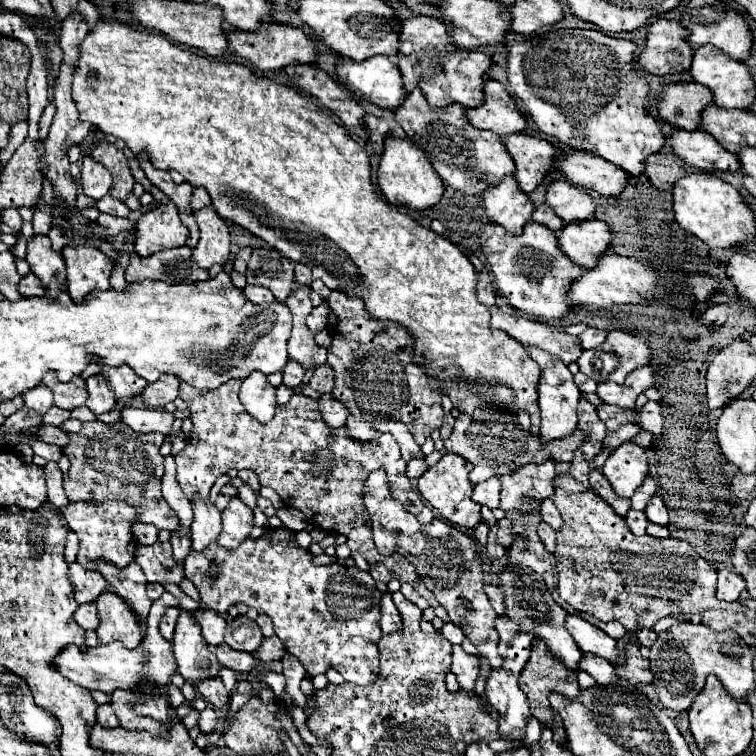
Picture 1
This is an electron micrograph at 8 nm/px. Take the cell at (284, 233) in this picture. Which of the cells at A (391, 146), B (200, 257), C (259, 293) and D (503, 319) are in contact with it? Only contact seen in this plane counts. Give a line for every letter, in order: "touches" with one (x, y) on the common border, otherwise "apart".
A: touches (385, 199)
B: touches (218, 214)
C: apart
D: touches (503, 330)

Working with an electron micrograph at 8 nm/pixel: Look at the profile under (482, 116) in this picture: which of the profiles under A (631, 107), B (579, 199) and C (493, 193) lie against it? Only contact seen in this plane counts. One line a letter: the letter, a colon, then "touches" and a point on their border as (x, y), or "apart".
A: touches (512, 95)
B: apart
C: apart

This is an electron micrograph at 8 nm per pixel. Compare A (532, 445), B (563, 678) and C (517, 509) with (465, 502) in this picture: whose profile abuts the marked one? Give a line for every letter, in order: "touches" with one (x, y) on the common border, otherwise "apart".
A: touches (470, 470)
B: apart
C: apart

